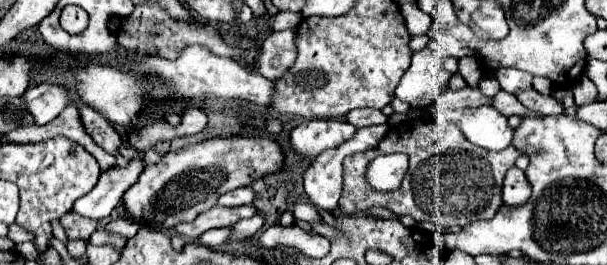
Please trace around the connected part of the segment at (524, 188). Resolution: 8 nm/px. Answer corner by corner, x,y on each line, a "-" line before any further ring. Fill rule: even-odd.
510,168
504,176
502,200
506,206
520,206
530,198
530,184
522,170

